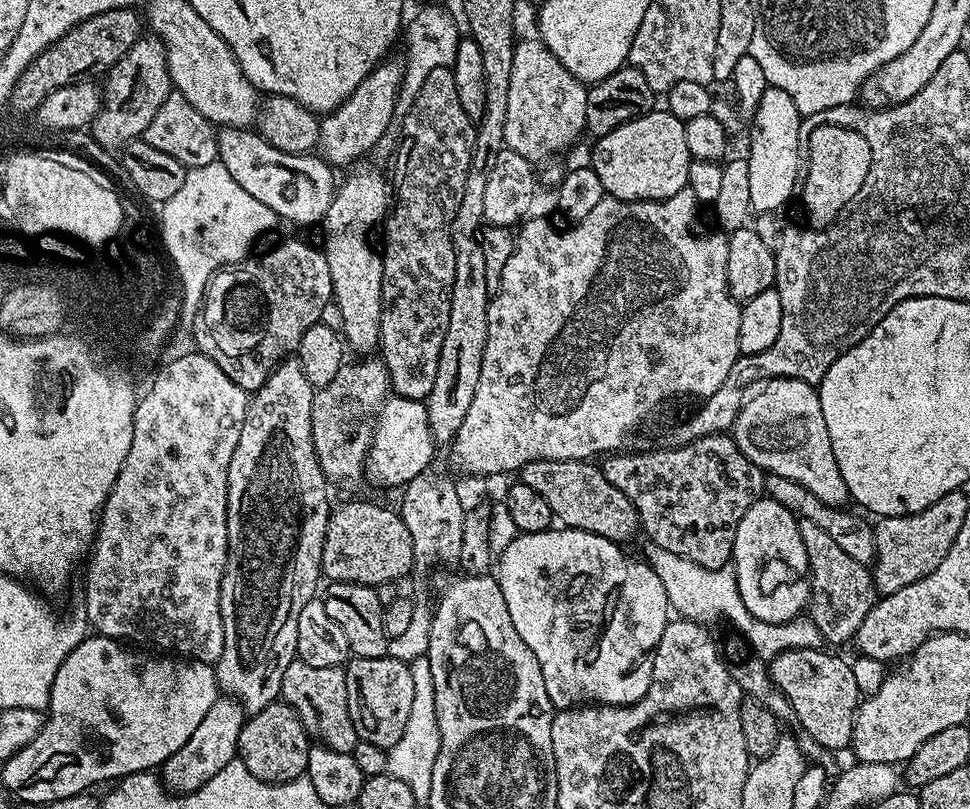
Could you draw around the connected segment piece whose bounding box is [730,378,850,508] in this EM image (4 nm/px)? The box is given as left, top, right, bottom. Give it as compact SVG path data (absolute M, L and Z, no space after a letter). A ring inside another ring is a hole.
M794 378L766 380L756 390L749 400L747 397L741 403L736 420L730 429L731 438L738 446L738 450L742 450L742 454L749 462L765 473L790 478L806 486L806 490L810 490L810 494L814 494L814 498L818 498L824 504L832 508L844 508L849 503L850 497L846 490L846 482L842 479L842 470L838 470L838 461L830 450L830 434L826 431L826 418L822 418L819 391L813 385Z

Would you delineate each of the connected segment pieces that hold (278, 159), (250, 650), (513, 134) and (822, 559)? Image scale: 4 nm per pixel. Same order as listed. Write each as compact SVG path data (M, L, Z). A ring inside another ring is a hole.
M220 128L216 141L218 163L226 166L230 178L234 178L250 198L258 198L262 206L270 206L281 221L316 225L323 221L326 210L330 210L332 193L338 187L337 181L332 181L333 165L316 154L299 156L278 150L255 131L245 128Z
M285 358L276 365L276 369L266 378L264 385L258 391L251 393L246 418L242 422L242 434L238 438L238 446L234 446L234 458L230 458L228 471L228 501L226 502L226 530L228 531L228 557L222 574L222 594L220 595L220 609L222 610L222 630L224 631L224 645L222 654L214 665L216 682L221 693L227 694L240 701L245 713L251 714L258 710L266 710L266 706L277 703L281 699L280 687L282 674L286 674L286 666L297 659L298 646L298 614L302 614L302 606L310 602L316 595L316 583L322 580L320 559L322 546L326 538L328 516L333 505L328 504L328 487L330 481L320 468L320 463L314 450L312 441L312 427L310 426L310 410L312 409L313 386L302 374L300 361L296 358Z
M543 40L519 41L514 50L514 66L510 66L510 94L506 98L506 130L504 131L504 142L506 147L517 154L530 160L538 162L547 156L555 154L559 148L568 148L572 140L580 135L585 135L586 122L586 98L588 88L583 80L574 78L558 58L546 47Z
M800 520L800 533L802 546L806 546L808 575L812 582L811 620L829 645L844 644L847 640L849 643L855 637L858 626L862 626L862 618L870 614L878 599L871 571L865 565L854 562L850 554L845 554L834 543L834 538L822 530L822 526L814 526L814 522L809 520Z

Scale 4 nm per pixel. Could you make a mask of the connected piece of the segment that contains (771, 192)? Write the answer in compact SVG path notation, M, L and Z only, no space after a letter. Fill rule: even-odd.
M769 85L750 117L749 162L751 206L755 213L772 212L782 207L798 188L802 170L802 139L799 134L803 116L784 90Z

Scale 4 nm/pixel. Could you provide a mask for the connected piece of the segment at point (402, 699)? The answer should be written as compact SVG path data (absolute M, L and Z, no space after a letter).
M387 654L378 658L349 659L344 668L346 674L346 702L350 706L350 722L354 722L354 730L366 745L387 750L402 738L402 730L406 730L406 722L410 718L410 706L414 703L414 678L410 678L410 667Z

